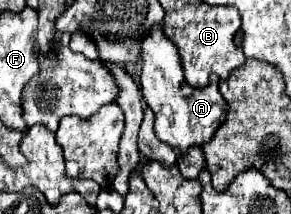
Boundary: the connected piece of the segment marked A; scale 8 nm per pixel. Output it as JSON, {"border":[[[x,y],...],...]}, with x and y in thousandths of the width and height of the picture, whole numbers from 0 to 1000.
{"border":[[[536,107],[529,126],[515,126],[509,164],[488,182],[481,229],[488,229],[481,397],[502,481],[536,528],[536,575],[529,575],[536,640],[577,668],[612,715],[632,715],[660,678],[701,678],[708,659],[722,659],[777,537],[777,481],[756,444],[749,355],[729,346],[722,388],[708,407],[646,397],[625,350],[612,229],[564,164],[564,107]]]}

